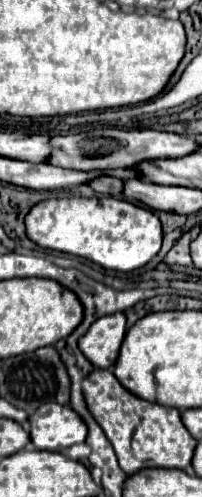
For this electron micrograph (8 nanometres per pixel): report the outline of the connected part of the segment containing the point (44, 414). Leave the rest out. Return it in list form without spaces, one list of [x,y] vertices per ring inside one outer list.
[[[56,402],[40,406],[30,416],[30,444],[24,450],[60,452],[74,444],[86,442],[88,426],[70,406]]]

